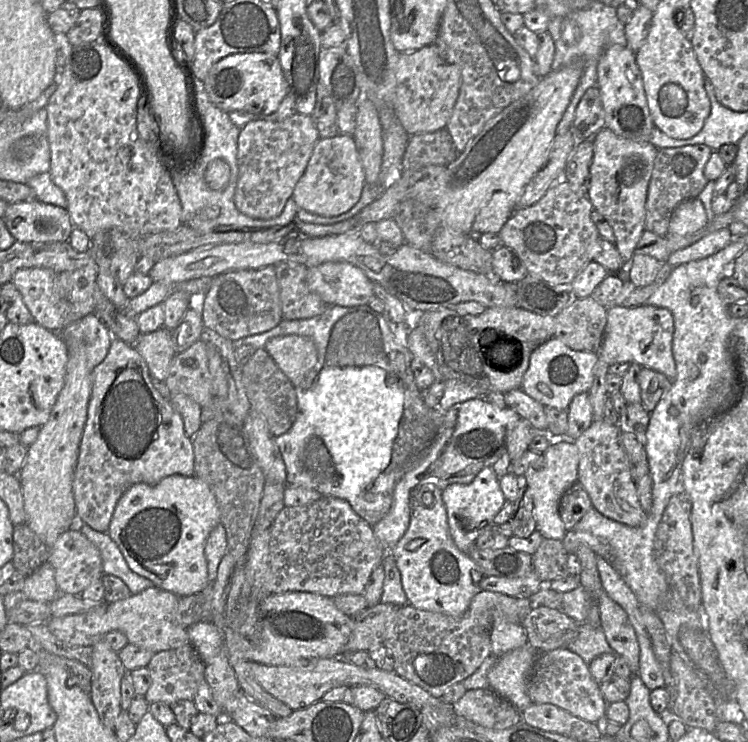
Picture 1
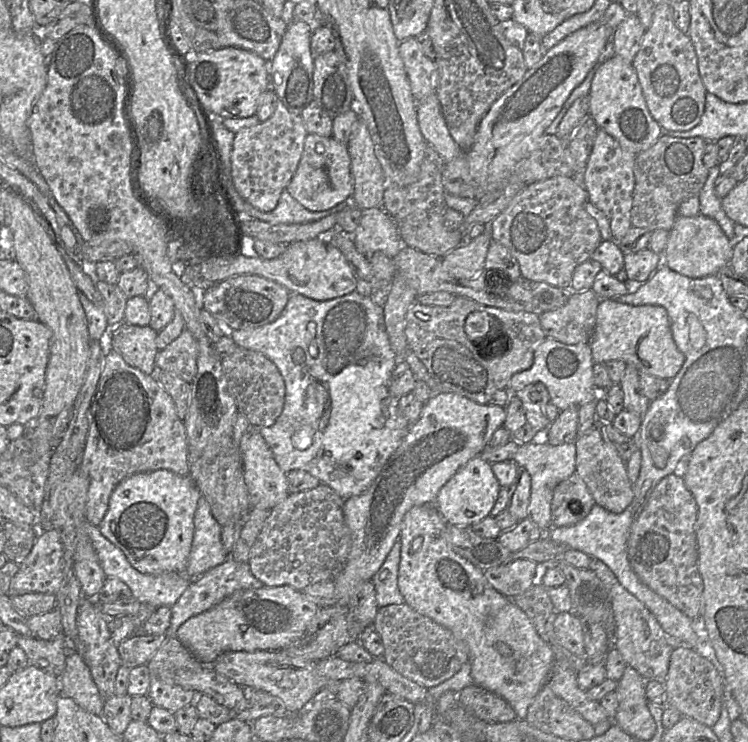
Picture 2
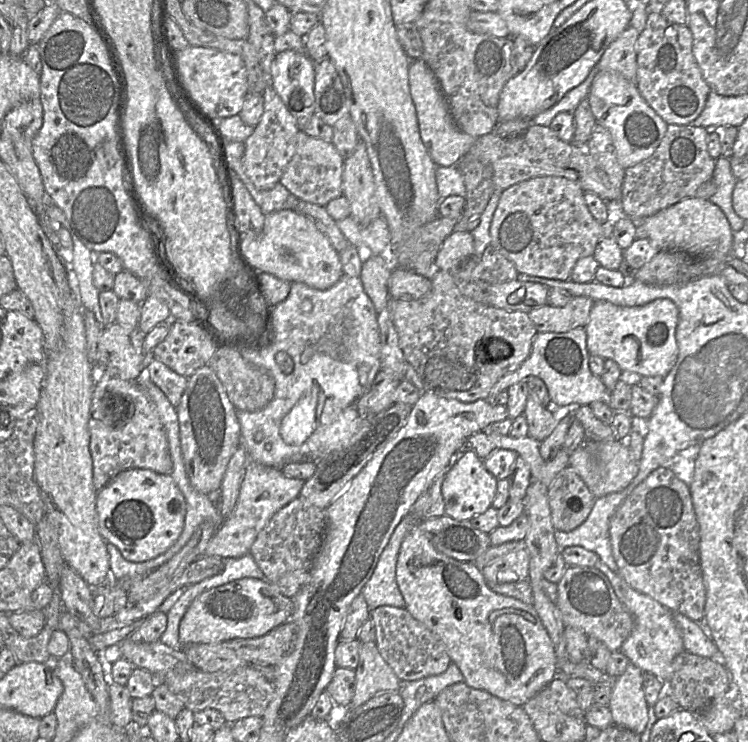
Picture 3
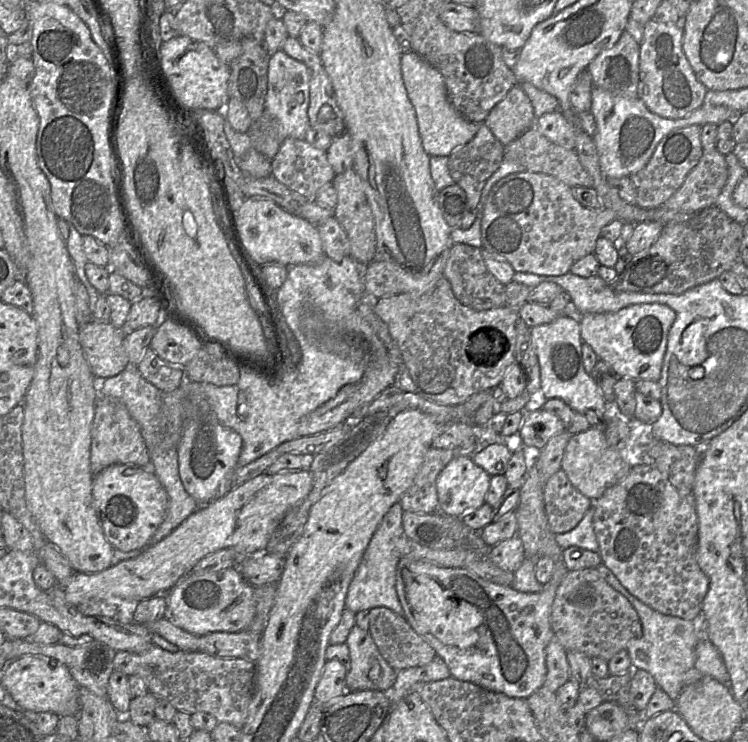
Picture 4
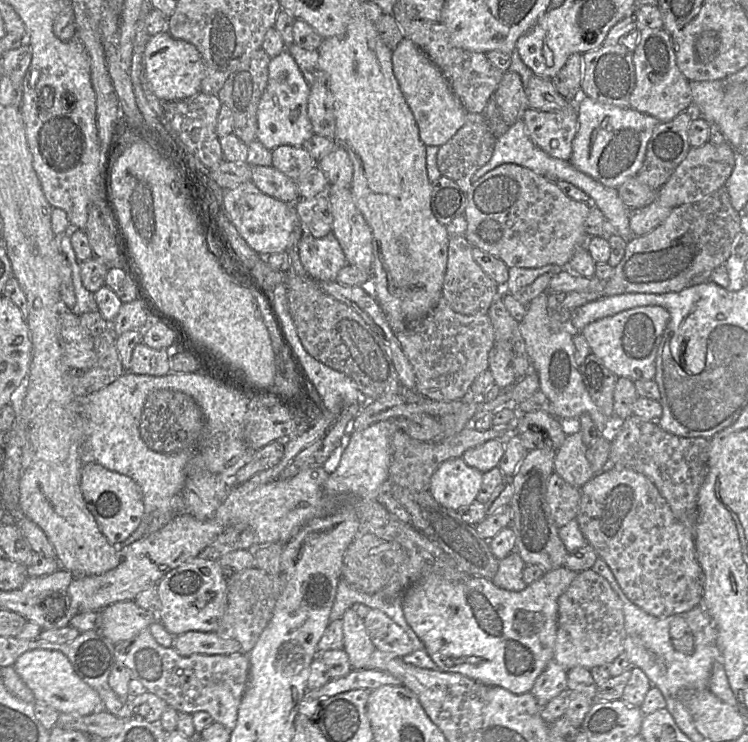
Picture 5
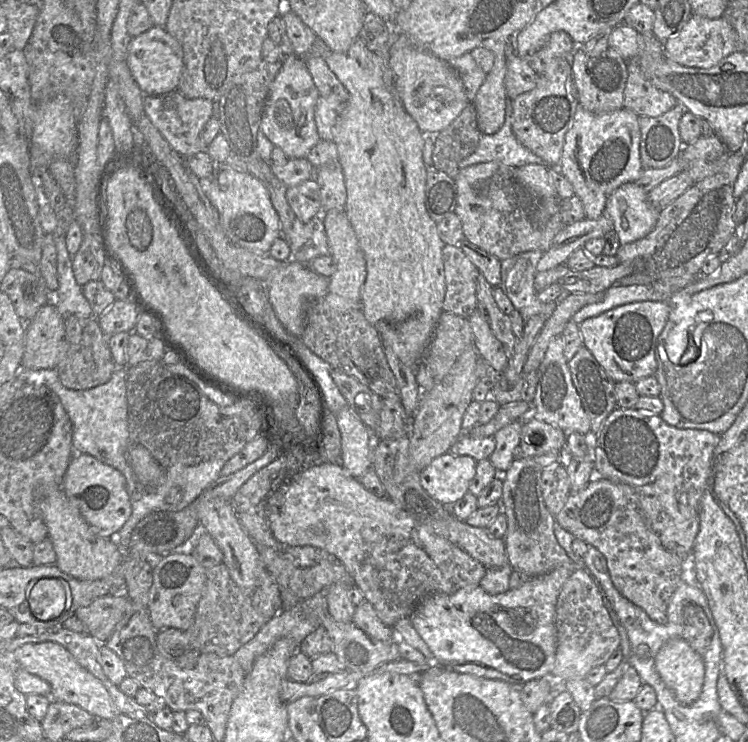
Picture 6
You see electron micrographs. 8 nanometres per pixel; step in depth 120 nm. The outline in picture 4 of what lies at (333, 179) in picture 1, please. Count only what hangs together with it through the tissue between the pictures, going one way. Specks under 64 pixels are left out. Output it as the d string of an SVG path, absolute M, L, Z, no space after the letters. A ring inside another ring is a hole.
M285 139L271 164L272 175L276 180L309 200L314 200L318 191L336 176L326 151L313 147L305 139Z

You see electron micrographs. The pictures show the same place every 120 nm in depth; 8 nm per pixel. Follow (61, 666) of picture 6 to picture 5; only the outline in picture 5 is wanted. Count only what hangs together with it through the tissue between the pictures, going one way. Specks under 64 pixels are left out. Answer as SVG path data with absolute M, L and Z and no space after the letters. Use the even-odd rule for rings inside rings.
M29 650L19 656L13 666L32 691L35 701L43 703L59 713L89 715L102 709L102 701L97 691L76 674L69 659L60 651Z

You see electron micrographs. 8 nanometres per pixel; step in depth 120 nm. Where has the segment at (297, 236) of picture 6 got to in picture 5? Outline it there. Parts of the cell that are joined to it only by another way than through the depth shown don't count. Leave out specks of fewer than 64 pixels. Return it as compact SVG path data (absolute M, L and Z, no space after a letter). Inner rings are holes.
M304 230L299 241L299 257L308 275L315 281L336 281L338 272L347 263L333 232L315 238Z

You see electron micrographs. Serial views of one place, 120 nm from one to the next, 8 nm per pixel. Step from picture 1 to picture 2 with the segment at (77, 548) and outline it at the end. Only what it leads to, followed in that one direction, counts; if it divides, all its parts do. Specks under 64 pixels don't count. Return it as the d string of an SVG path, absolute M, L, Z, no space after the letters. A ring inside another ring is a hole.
M55 530L40 531L31 552L12 578L7 595L10 598L31 592L56 595L63 585L64 568L60 534Z

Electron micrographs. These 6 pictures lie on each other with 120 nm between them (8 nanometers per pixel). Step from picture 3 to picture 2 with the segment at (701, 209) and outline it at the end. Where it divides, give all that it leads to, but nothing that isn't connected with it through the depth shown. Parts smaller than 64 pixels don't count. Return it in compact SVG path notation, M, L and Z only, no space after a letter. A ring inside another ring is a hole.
M701 213L693 217L677 215L669 230L662 264L691 278L719 275L721 269L730 264L732 249L731 241L715 219Z

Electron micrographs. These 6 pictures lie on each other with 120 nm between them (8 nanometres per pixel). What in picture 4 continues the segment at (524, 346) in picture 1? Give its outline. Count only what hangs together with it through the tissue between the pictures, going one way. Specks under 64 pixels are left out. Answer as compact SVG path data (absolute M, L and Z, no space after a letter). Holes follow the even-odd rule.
M442 276L436 285L423 294L396 294L373 301L377 316L387 325L389 332L400 350L403 368L406 369L416 386L416 392L427 400L440 405L458 405L466 402L475 393L492 390L500 386L506 369L516 362L516 320L520 318L518 310L507 306L483 311L473 310L461 304L455 297L451 284ZM480 330L489 333L498 331L503 336L504 353L496 362L475 363L468 357L471 335Z

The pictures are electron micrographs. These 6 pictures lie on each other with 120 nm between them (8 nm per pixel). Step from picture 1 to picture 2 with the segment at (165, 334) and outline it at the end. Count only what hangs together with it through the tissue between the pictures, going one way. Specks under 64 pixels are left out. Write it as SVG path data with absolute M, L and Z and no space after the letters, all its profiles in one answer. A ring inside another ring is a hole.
M122 322L114 326L111 349L118 352L131 366L151 375L156 368L158 332L150 326Z

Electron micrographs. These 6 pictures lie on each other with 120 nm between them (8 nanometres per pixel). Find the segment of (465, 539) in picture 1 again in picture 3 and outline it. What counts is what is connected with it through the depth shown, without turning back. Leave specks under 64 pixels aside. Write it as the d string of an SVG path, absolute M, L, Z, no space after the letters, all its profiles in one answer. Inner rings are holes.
M474 452L457 453L455 463L445 475L441 485L445 515L455 520L470 520L484 513L496 495L497 479L486 469Z

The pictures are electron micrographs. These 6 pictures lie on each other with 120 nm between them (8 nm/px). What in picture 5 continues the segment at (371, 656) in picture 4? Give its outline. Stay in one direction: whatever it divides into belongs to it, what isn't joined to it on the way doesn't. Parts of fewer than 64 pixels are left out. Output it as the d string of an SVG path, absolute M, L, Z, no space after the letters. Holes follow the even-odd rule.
M352 608L346 610L343 621L343 649L348 655L352 670L366 669L370 655L376 649L364 621Z

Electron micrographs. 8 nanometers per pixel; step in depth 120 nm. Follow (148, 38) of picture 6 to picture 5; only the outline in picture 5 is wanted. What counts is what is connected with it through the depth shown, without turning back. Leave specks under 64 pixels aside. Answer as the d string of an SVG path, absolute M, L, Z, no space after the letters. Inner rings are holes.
M169 32L150 37L144 51L144 68L153 93L161 101L177 101L200 92L205 76L205 63L197 48L184 40L176 39Z

